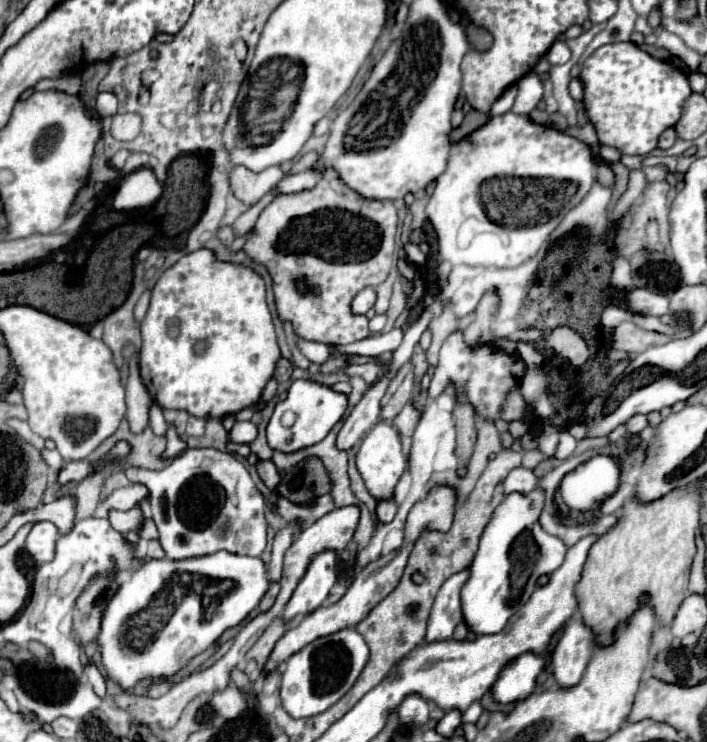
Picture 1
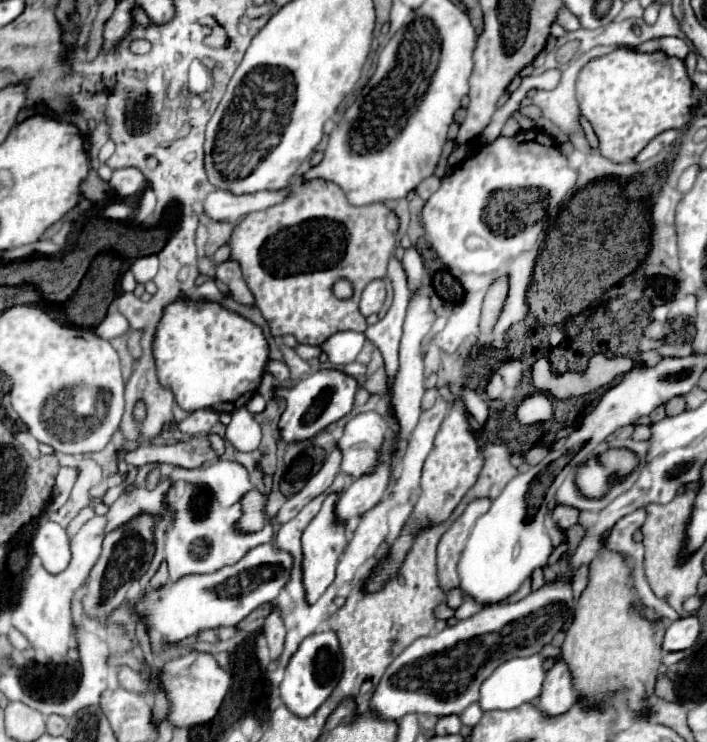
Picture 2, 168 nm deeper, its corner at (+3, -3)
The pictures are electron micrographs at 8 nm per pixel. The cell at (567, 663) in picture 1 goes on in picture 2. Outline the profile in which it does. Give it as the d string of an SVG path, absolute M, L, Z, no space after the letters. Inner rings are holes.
M558 661L546 673L538 709L546 717L556 717L556 715L566 713L574 705L574 699L576 699L576 693L572 689L572 675L570 675L568 667L562 661Z

